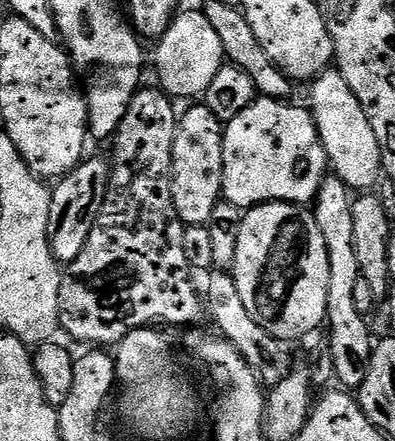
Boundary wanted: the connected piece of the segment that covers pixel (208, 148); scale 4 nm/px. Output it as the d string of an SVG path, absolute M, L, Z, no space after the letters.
M191 105L187 112L178 116L173 137L173 165L171 166L171 188L173 205L179 214L179 220L189 227L202 227L209 221L209 213L221 201L223 194L223 133L225 124L206 105Z

